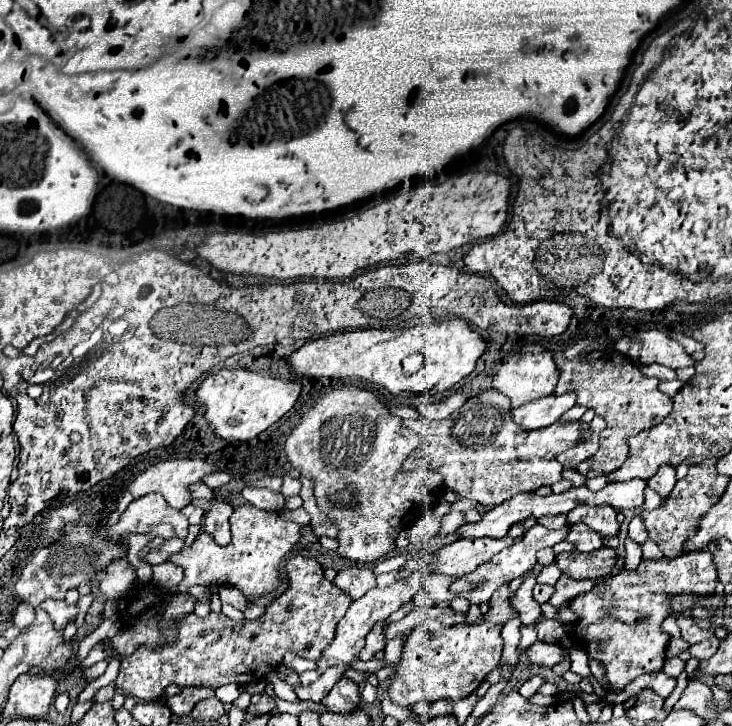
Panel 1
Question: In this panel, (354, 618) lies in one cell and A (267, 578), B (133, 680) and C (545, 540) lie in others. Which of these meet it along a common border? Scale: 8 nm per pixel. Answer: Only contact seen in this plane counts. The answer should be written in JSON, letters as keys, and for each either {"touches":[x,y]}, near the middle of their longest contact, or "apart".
{"A":"apart","B":{"touches":[334,632]},"C":{"touches":[451,585]}}

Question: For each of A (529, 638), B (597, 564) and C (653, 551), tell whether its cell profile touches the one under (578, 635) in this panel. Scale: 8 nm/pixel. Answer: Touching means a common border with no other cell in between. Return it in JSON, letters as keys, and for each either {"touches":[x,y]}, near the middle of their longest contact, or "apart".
{"A":"apart","B":{"touches":[605,577]},"C":{"touches":[653,560]}}

